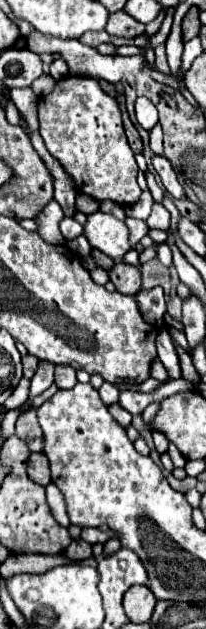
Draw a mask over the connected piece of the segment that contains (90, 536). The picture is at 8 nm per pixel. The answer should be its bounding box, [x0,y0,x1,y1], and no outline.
[81,529,117,543]

